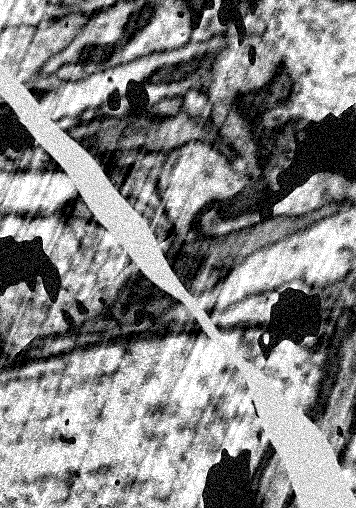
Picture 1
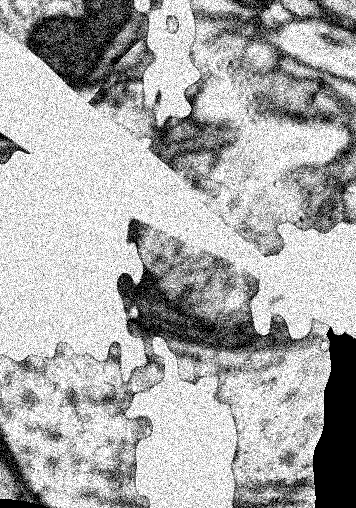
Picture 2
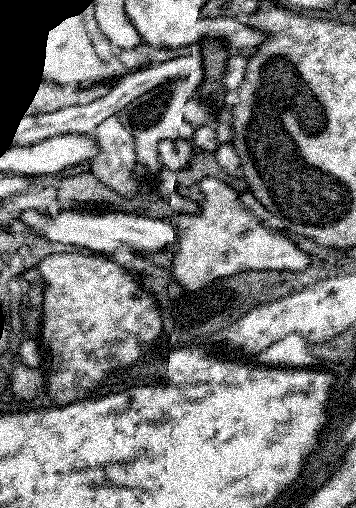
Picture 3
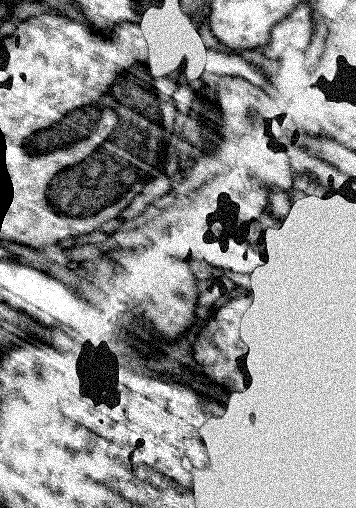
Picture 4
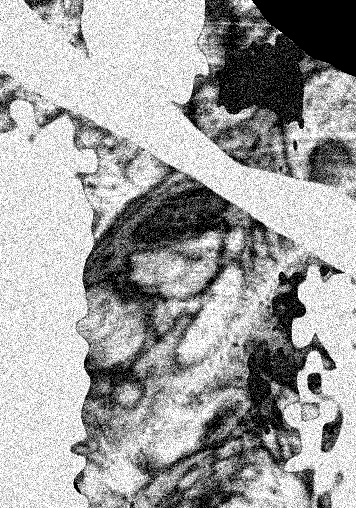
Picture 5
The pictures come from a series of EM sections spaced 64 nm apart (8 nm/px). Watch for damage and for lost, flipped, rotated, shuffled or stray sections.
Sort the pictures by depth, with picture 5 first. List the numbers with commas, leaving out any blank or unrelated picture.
5, 4, 3, 2, 1

